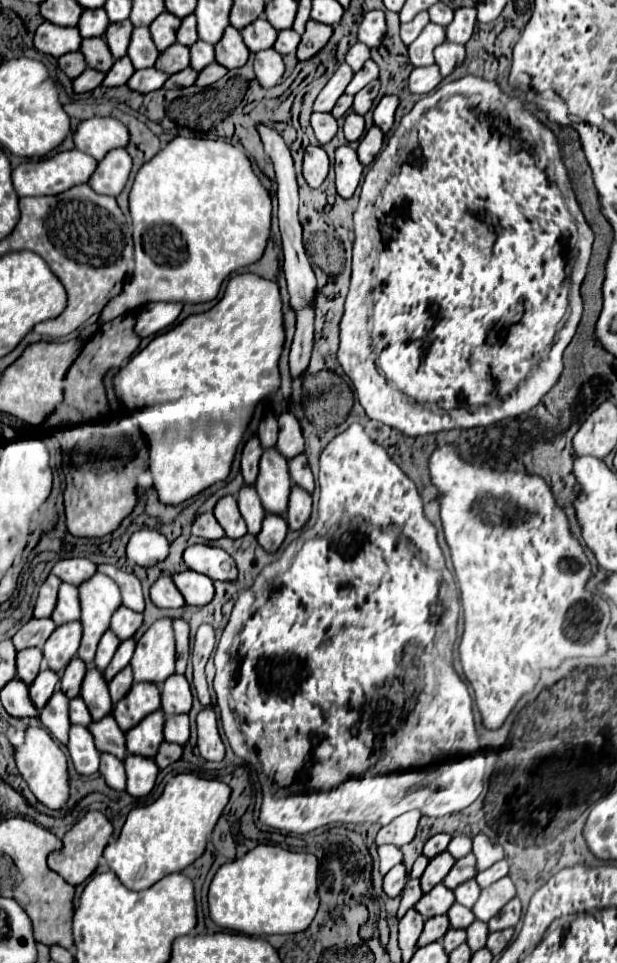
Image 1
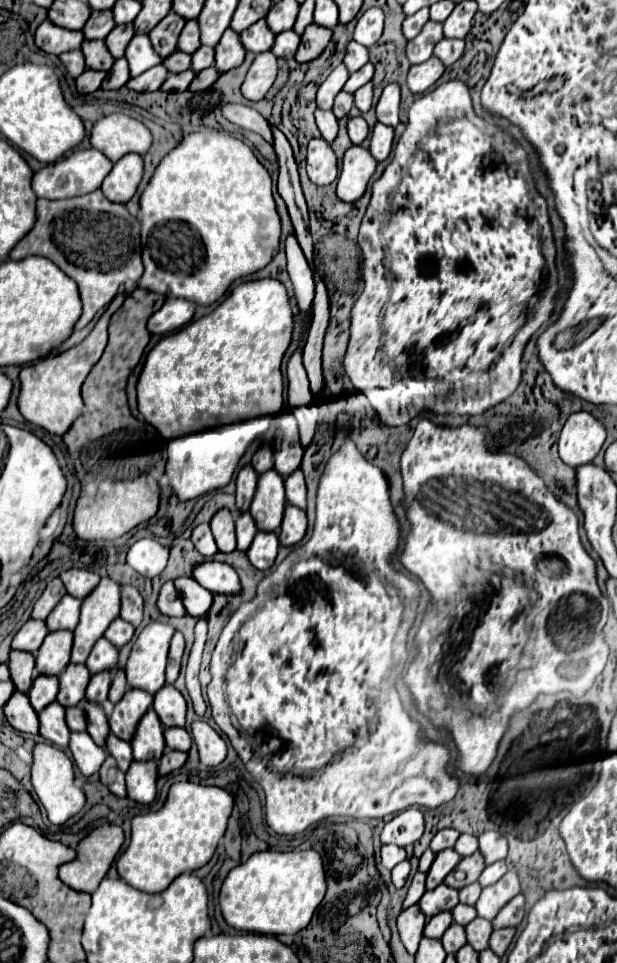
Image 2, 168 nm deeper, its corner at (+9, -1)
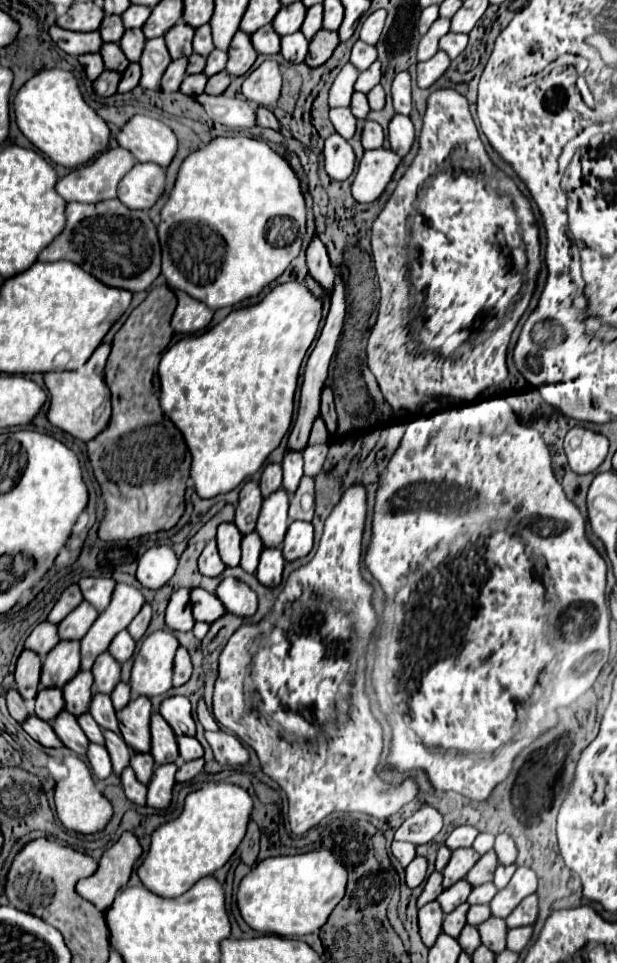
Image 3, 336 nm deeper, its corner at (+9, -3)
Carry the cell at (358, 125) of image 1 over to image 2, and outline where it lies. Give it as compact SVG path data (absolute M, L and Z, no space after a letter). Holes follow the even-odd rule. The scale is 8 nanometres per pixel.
M351 117L347 123L347 133L349 133L349 139L353 141L353 145L359 145L369 135L369 127L363 117Z

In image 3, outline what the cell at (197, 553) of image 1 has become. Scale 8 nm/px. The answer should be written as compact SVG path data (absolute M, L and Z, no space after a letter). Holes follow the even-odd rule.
M227 577L219 583L217 587L217 597L219 601L225 605L225 609L237 617L253 617L255 611L257 611L257 593L241 583L239 579L233 579L233 577Z

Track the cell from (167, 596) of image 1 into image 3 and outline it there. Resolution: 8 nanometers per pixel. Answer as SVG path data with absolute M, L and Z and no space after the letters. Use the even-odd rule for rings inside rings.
M179 589L171 595L165 623L173 631L191 631L195 625L193 611L191 611L191 599L189 599L189 589Z

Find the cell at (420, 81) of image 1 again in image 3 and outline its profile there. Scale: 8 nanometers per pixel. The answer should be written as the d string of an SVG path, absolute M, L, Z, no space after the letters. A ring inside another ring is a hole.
M437 51L429 61L417 65L417 85L421 89L431 87L447 71L449 65L451 65L449 55L445 55L443 51Z

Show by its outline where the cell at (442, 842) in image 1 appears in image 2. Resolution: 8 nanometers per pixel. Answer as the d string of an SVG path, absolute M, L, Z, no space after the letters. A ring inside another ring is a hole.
M441 829L441 831L431 839L429 849L431 849L433 853L439 853L439 851L443 851L443 849L449 849L449 847L453 847L453 843L457 841L457 837L459 837L459 833L457 833L455 829Z

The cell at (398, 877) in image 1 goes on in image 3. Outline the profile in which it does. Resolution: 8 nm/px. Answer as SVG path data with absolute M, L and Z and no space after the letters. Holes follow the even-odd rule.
M415 857L411 865L405 869L405 881L409 887L419 887L427 877L427 859Z

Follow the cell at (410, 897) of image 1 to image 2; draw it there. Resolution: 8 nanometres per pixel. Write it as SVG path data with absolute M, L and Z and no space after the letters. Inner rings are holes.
M415 873L415 877L411 879L411 885L409 885L409 891L405 895L405 901L403 901L403 909L415 905L421 895L425 893L425 873Z

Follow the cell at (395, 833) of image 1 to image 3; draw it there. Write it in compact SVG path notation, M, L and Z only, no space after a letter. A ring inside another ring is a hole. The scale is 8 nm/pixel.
M421 807L395 831L395 841L411 841L415 845L429 843L443 829L443 817L435 807Z

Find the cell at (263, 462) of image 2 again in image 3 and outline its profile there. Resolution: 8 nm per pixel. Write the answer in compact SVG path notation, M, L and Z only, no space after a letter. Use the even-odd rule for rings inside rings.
M277 463L267 465L267 467L263 469L261 483L259 483L263 497L267 497L269 493L275 493L277 489L281 489L281 487L283 487L281 483L283 483L283 469L281 469L281 465L277 465Z

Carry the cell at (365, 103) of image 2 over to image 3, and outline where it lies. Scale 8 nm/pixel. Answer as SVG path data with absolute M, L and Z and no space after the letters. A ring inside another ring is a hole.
M383 85L373 87L373 89L367 93L367 97L369 97L369 105L371 105L373 111L381 111L381 109L385 107L385 91L383 91Z

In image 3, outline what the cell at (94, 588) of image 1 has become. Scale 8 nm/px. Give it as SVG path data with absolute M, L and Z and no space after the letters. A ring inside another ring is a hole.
M119 583L115 587L111 605L99 615L89 633L81 639L83 671L91 671L95 659L109 649L109 641L113 641L119 631L129 627L129 621L133 621L133 617L137 617L141 611L141 605L145 605L145 597L139 589L125 583Z

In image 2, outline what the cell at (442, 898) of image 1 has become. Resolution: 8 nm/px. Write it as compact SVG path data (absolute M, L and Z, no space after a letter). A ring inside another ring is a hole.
M437 885L433 891L425 891L425 895L419 899L421 913L429 919L441 911L451 911L459 899L457 899L457 889L451 889L447 885Z

